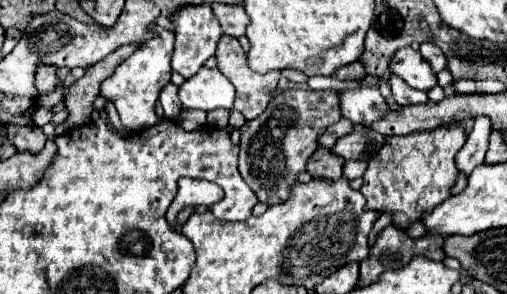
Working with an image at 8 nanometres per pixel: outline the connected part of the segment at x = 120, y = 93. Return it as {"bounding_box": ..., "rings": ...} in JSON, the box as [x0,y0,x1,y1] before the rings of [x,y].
{"bounding_box":[101,29,175,131],"rings":[[[163,29],[157,37],[145,41],[141,49],[137,49],[127,61],[123,61],[117,71],[101,85],[101,97],[113,101],[121,115],[123,127],[131,131],[149,129],[161,123],[161,117],[155,113],[155,103],[159,99],[161,89],[171,81],[171,55],[175,47],[175,33]]]}

